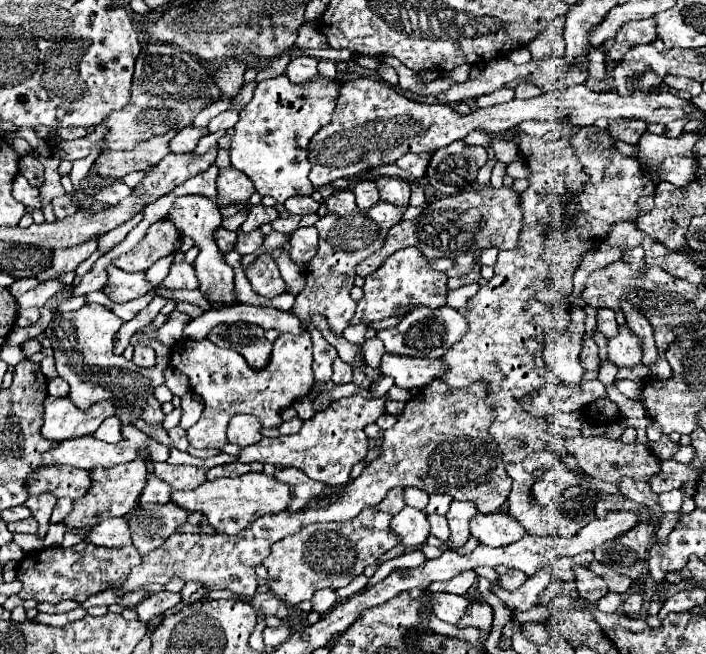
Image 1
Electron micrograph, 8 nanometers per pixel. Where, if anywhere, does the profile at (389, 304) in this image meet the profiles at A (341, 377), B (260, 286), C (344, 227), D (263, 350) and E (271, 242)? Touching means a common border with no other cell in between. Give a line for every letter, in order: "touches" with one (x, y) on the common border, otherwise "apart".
A: apart
B: apart
C: touches (354, 313)
D: apart
E: apart

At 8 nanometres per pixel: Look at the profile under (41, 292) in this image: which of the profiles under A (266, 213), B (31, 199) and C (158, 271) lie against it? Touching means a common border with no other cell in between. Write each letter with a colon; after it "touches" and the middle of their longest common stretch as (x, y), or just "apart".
A: apart
B: apart
C: apart

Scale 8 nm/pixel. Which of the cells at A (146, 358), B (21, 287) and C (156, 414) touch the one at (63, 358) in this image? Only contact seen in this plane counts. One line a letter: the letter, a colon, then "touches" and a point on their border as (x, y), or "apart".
A: touches (143, 366)
B: apart
C: touches (145, 404)

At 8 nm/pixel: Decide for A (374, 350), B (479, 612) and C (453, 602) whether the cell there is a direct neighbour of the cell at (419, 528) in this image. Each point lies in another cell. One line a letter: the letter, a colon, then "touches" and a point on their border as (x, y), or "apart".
A: apart
B: apart
C: apart

